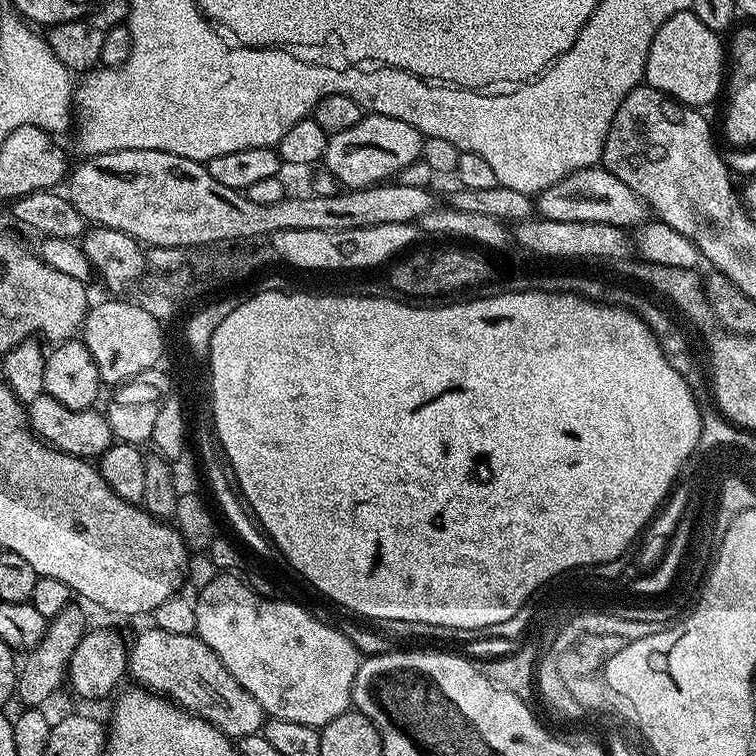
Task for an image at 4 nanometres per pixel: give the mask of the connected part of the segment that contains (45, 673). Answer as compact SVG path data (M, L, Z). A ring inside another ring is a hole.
M79 603L67 604L53 620L49 620L48 629L44 632L42 642L34 646L32 651L23 657L16 678L15 699L21 700L24 708L40 708L44 703L66 684L70 658L74 658L74 650L78 642L82 642L84 633L89 631L90 623L79 608Z

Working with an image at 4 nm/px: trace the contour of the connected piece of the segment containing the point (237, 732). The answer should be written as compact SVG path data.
M149 626L137 634L136 641L131 641L126 672L139 687L167 696L173 704L200 716L229 738L254 736L263 729L266 714L262 706L222 666L218 654L195 634L166 634L166 630Z

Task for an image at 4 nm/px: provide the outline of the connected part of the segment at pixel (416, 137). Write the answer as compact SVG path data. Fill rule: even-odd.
M365 114L350 130L342 130L328 137L324 151L323 167L336 179L337 185L348 190L368 188L399 177L406 166L421 159L425 137L410 122L402 122L389 116Z

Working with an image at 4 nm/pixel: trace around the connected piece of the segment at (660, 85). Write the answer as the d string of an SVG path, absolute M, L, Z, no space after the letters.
M691 10L666 18L658 34L654 34L654 42L650 42L650 54L644 67L647 87L656 88L664 95L679 100L681 104L704 106L700 104L710 103L719 94L720 87L726 84L726 48L723 43L720 45L720 40L721 37L712 32L710 26L706 26L706 22L702 22Z

